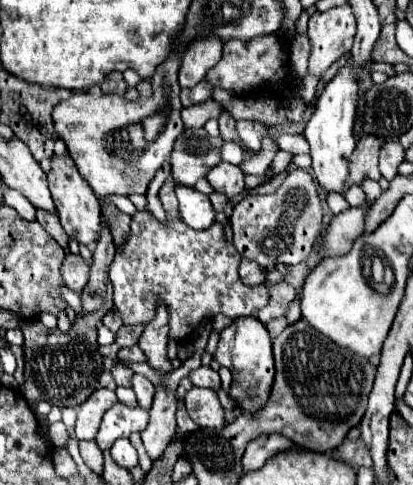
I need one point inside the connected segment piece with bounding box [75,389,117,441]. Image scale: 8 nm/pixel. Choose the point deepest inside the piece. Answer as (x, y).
(90, 413)

